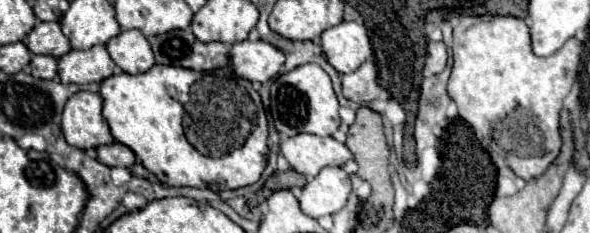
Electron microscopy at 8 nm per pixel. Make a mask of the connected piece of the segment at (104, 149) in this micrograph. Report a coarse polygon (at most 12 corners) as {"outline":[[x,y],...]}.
{"outline":[[118,141],[98,147],[108,167],[132,167],[136,155]]}

